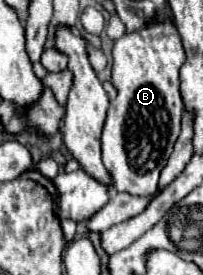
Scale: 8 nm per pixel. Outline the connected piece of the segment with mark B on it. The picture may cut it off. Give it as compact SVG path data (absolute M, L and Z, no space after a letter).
M169 18L165 22L147 24L115 42L111 82L119 94L107 112L101 148L103 164L111 172L117 192L129 192L133 196L157 192L159 174L181 132L183 100L179 92L179 68L183 62L185 50Z

